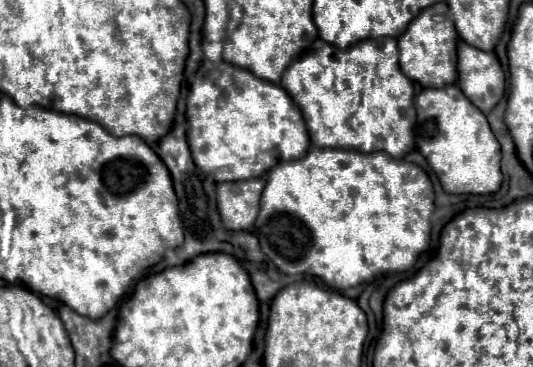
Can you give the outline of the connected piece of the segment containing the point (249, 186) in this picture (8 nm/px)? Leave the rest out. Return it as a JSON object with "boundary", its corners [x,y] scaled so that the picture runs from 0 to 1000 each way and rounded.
{"boundary":[[[492,485],[409,501],[409,578],[428,627],[469,627],[484,583],[484,545],[495,518]]]}

